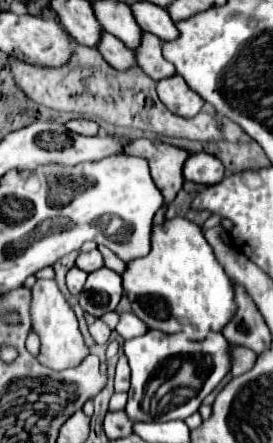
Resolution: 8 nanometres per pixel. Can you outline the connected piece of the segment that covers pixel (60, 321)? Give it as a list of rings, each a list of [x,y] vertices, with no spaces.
[[[38,279],[36,281],[36,285],[32,287],[30,313],[32,313],[32,329],[34,329],[34,333],[38,333],[40,343],[42,343],[40,355],[38,355],[38,361],[42,361],[42,365],[46,365],[50,369],[66,369],[66,367],[78,365],[88,355],[88,347],[84,345],[76,315],[74,315],[72,307],[68,305],[68,301],[64,299],[64,295],[60,293],[56,279]]]

